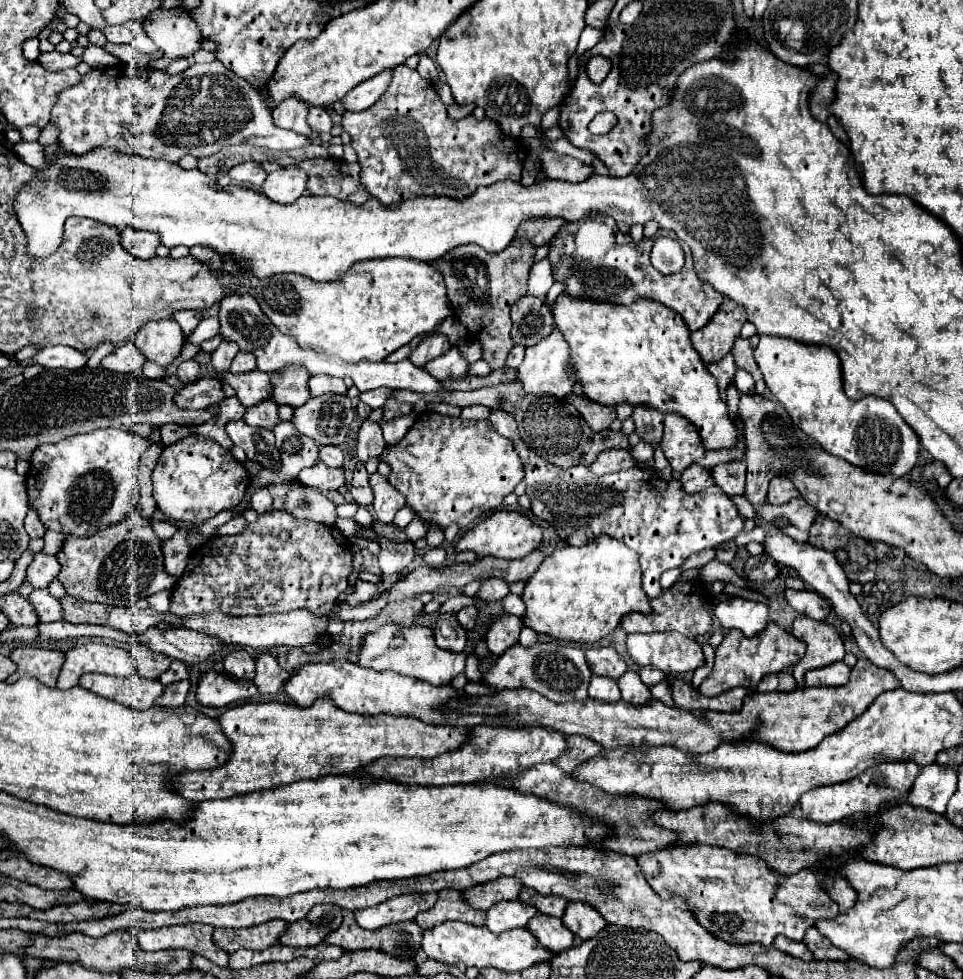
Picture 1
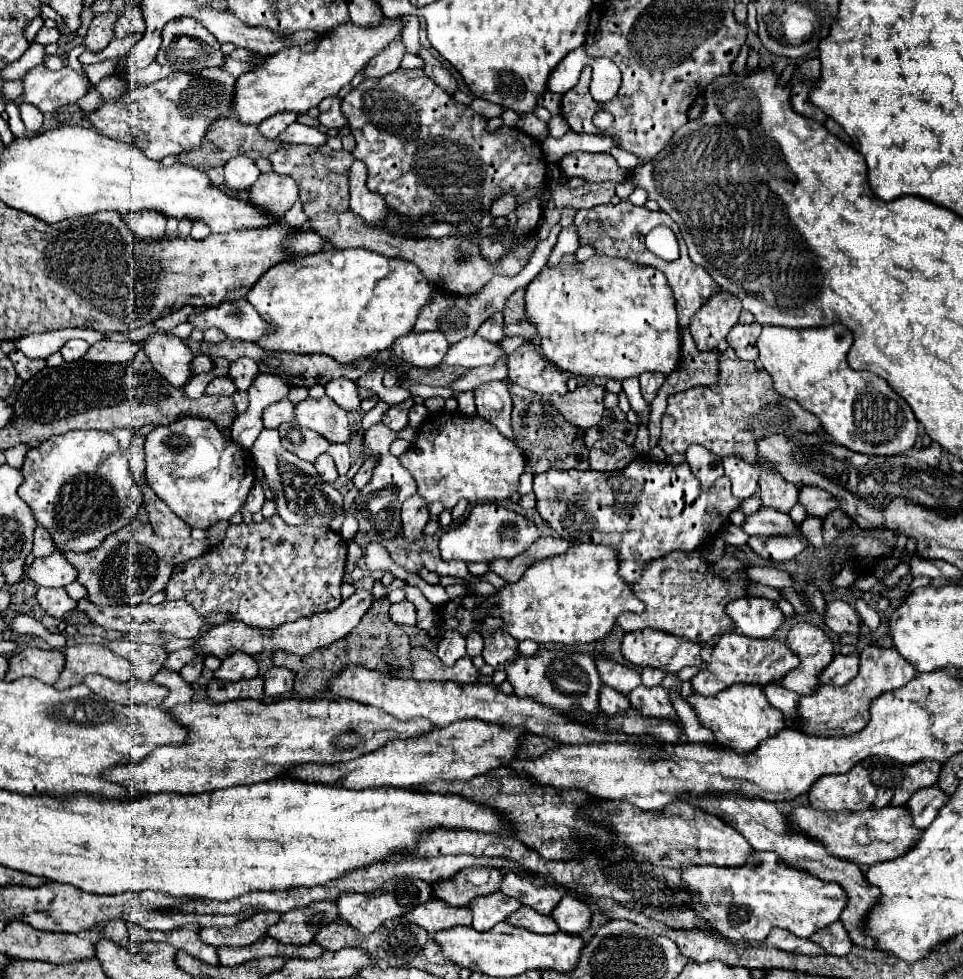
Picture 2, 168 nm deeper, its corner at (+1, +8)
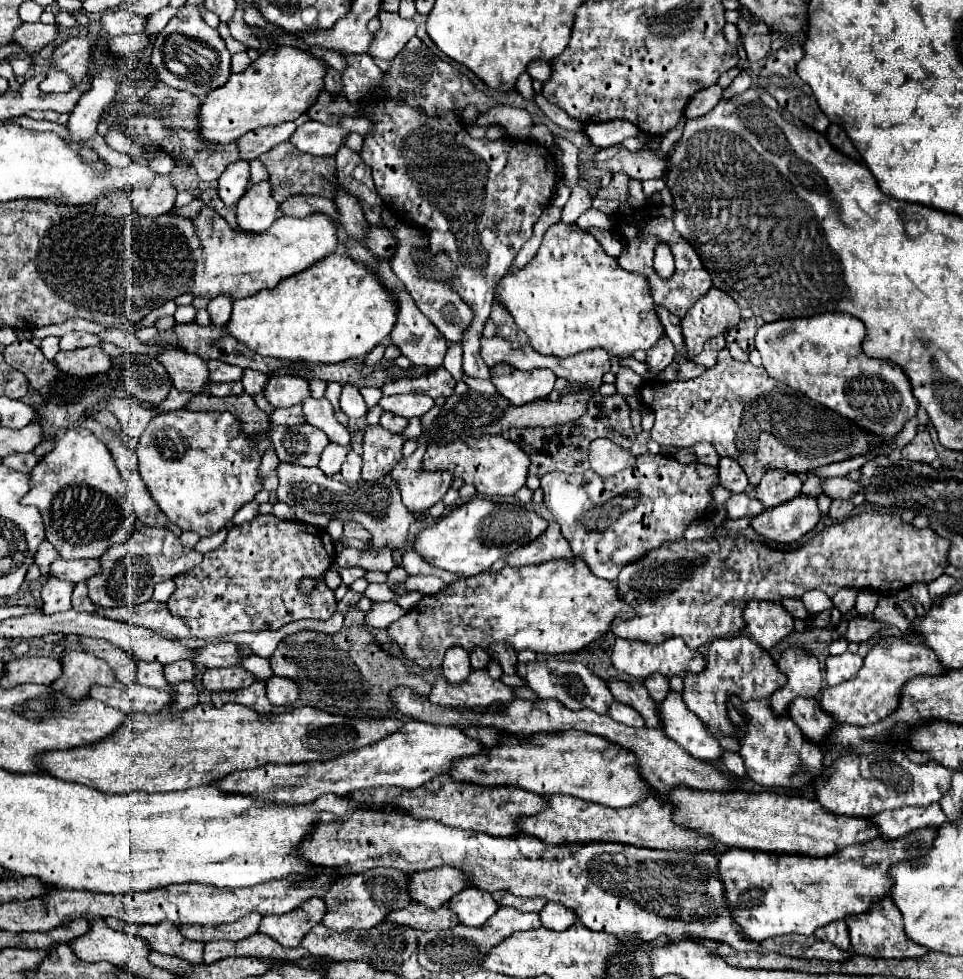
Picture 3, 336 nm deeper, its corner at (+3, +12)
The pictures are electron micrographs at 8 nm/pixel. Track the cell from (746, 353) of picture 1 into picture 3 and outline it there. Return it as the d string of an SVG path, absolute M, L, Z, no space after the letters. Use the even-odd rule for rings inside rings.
M752 317L748 321L740 321L732 331L726 333L726 341L734 341L744 351L752 351L754 349L754 335L760 325L764 325L764 321L758 317Z

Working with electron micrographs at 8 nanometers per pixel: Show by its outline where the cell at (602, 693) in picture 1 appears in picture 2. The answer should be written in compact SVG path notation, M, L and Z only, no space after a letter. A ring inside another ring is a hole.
M604 685L600 689L598 701L600 701L600 711L606 715L616 715L616 713L622 713L630 707L626 695L620 695L618 691L612 691L612 687L604 687Z

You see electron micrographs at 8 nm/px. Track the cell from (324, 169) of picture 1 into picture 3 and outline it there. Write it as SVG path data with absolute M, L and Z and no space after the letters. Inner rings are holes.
M286 141L270 149L266 155L260 155L260 161L270 175L270 185L274 191L274 199L278 203L298 193L322 195L332 199L332 183L336 173L336 161L332 157L310 157L306 153L300 153L290 141Z

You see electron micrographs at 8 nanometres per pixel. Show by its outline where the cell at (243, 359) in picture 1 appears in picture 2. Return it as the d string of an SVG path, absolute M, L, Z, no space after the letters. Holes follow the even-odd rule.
M240 357L230 363L230 379L240 391L246 391L250 387L256 373L258 373L258 365L248 357Z

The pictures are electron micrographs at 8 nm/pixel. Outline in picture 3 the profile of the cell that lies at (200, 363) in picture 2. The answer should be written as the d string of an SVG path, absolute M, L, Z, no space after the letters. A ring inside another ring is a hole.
M208 361L208 369L210 369L210 381L216 381L216 383L240 381L244 373L244 369L240 369L238 365L228 365L222 361Z

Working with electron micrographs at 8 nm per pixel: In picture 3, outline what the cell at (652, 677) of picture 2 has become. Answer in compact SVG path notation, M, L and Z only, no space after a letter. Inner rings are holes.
M650 675L650 679L646 679L644 685L646 685L648 693L652 695L652 699L654 699L656 703L660 703L660 701L668 695L668 691L670 691L668 679L662 677L662 675Z

